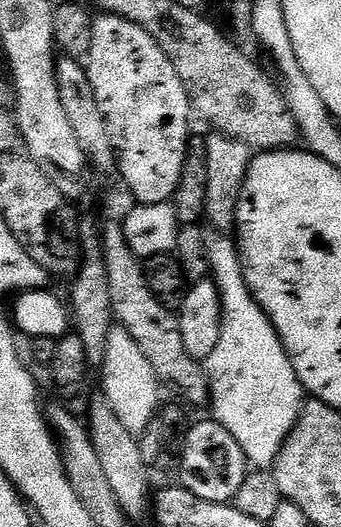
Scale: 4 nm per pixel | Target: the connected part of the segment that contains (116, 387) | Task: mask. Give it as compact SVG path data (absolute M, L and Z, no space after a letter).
M121 327L113 328L108 337L101 374L103 374L102 396L106 397L109 407L113 409L113 415L121 419L125 431L136 435L148 432L156 420L157 410L161 405L161 400L159 401L161 382L157 379L153 367L149 367L149 359L141 355L141 347L137 347L135 340Z

